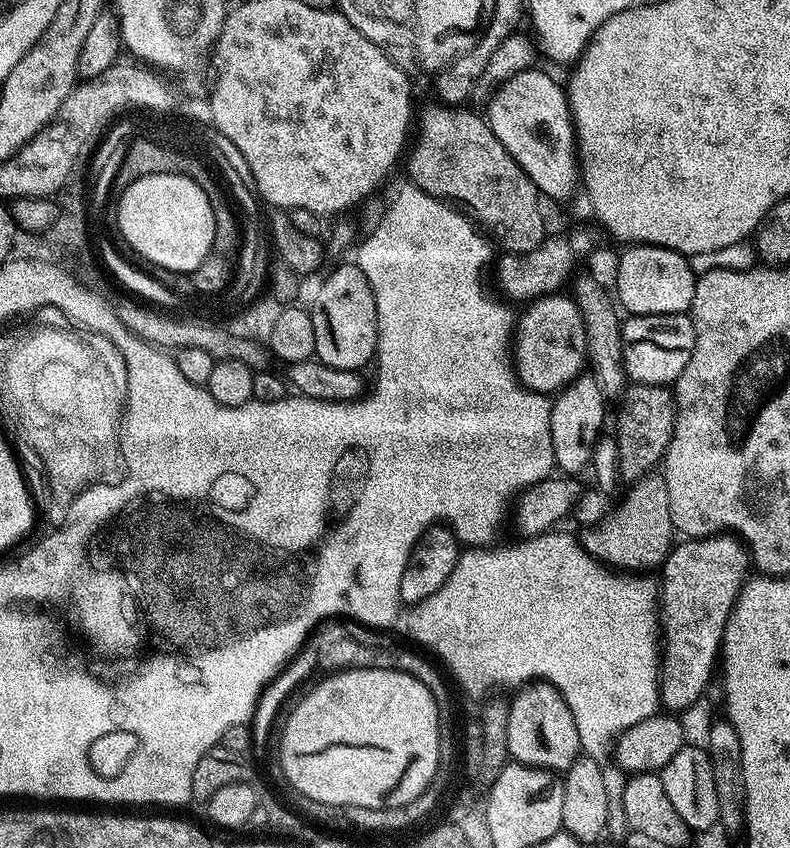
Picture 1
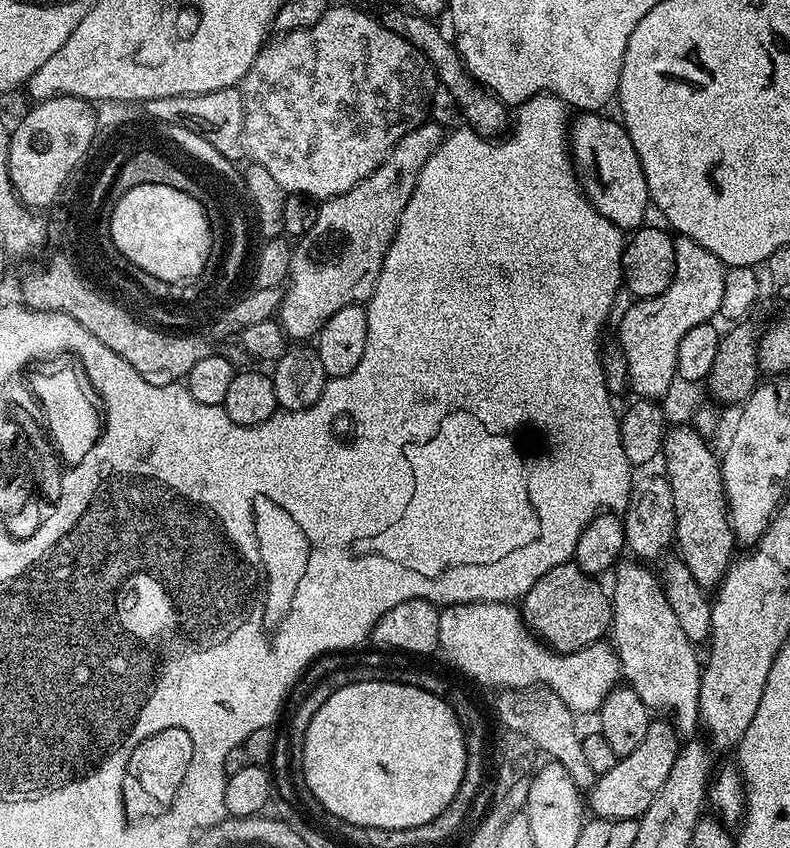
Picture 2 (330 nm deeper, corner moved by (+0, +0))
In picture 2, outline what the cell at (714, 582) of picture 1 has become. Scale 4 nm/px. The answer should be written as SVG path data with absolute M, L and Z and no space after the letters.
M653 719L638 750L619 757L613 768L597 775L595 786L586 796L591 815L605 820L635 820L641 816L654 802L654 794L662 790L662 782L666 782L681 747L682 740L675 727L667 719Z

